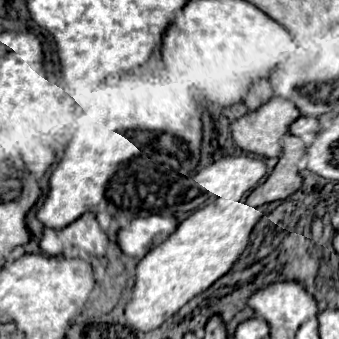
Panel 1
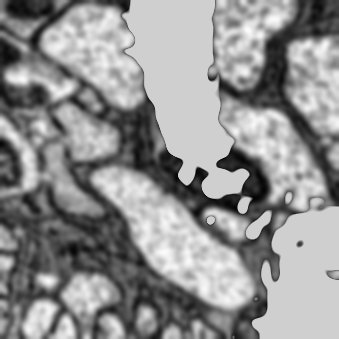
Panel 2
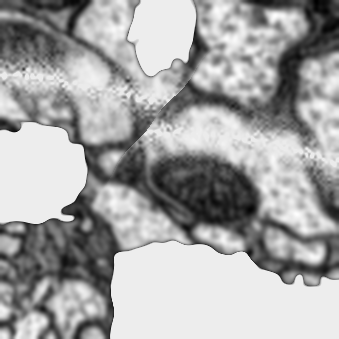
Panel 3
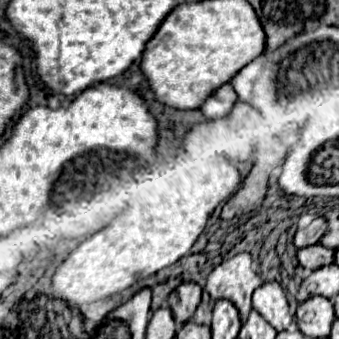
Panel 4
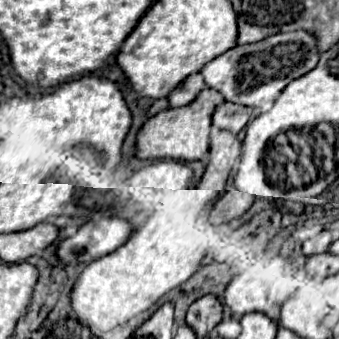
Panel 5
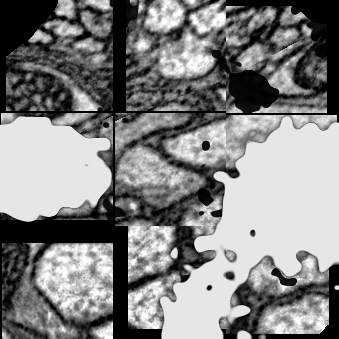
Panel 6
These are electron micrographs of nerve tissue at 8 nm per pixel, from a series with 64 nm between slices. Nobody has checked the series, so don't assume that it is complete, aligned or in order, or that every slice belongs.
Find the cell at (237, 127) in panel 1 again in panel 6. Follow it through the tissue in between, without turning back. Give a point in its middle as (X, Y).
(143, 170)

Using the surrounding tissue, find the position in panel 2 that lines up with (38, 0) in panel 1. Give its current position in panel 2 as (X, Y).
(277, 2)

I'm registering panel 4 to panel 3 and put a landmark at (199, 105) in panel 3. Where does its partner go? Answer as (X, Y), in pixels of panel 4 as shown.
(128, 87)

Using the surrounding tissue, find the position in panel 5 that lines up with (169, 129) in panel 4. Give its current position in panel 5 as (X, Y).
(151, 120)

